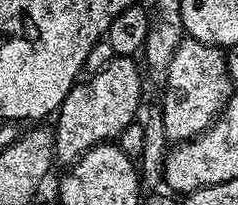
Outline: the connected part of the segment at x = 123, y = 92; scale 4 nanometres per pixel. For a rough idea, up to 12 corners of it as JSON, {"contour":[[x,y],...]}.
{"contour":[[132,56],[78,80],[55,114],[53,155],[72,167],[142,108]]}

